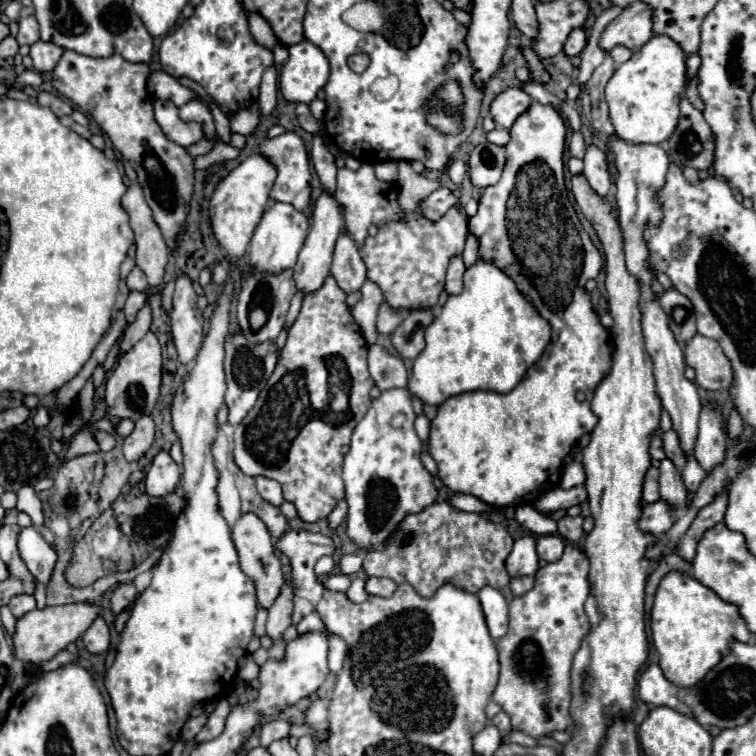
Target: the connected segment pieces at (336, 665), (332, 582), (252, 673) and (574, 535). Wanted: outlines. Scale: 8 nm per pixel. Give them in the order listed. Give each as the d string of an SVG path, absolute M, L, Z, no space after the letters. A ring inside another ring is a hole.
M330 636L330 650L328 650L328 668L332 672L340 672L342 670L342 664L344 664L344 658L346 658L346 652L348 652L348 646L344 644L344 640L340 636Z
M332 574L328 580L326 580L326 584L324 584L324 588L330 588L330 590L348 590L350 588L350 584L352 584L352 580L350 580L350 576L346 576L346 574Z
M247 655L240 660L240 667L237 672L237 677L251 683L256 679L260 672L260 667L254 662L252 655Z
M564 516L558 520L558 534L570 542L578 542L582 538L582 516Z

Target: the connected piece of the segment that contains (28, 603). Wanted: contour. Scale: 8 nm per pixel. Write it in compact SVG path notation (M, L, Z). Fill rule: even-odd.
M20 594L20 596L14 596L14 598L10 600L8 608L12 610L12 614L14 614L16 618L20 618L22 614L26 614L26 612L30 612L30 610L36 608L36 600L34 600L34 596Z

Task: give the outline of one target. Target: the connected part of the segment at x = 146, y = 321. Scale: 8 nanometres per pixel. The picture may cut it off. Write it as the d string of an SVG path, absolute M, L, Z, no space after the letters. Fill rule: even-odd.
M146 304L146 306L138 312L138 318L126 328L124 338L122 338L122 342L120 342L120 352L118 352L118 356L124 356L128 350L132 350L132 346L134 346L136 342L142 340L142 336L150 330L150 322L152 322L152 314L150 314L150 306Z

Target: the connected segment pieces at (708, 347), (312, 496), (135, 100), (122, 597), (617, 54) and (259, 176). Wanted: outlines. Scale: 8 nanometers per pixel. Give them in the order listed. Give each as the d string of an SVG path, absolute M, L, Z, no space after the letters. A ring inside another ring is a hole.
M696 334L686 350L686 364L696 370L696 384L706 390L728 390L734 380L732 362L724 356L724 350L716 340Z
M332 274L328 276L328 280L324 280L322 288L318 288L316 292L310 292L308 296L304 296L304 302L302 302L302 308L300 308L300 314L298 318L294 320L294 324L290 326L288 330L288 340L284 344L284 348L280 350L280 358L278 358L278 364L276 364L276 370L274 374L270 376L266 388L260 392L254 408L248 412L248 416L236 426L236 432L234 432L234 460L238 464L238 468L248 474L248 476L268 476L272 480L278 480L282 490L284 490L284 500L290 500L296 510L298 510L298 516L304 520L304 522L316 522L320 518L326 518L334 506L344 498L344 482L342 482L342 462L344 462L344 456L348 452L348 444L350 444L350 434L354 430L354 426L360 422L360 418L364 416L364 412L368 410L368 404L370 404L370 388L374 384L374 380L370 378L370 372L368 372L368 364L366 364L366 352L368 352L368 346L366 346L366 340L360 332L360 326L356 324L356 320L352 320L352 308L346 304L346 292L336 284L336 280L332 280ZM336 394L346 394L348 396L348 408L346 412L334 412L332 410L332 400L336 398Z
M64 50L60 62L52 70L52 84L60 96L72 100L82 112L90 112L122 158L134 166L146 202L154 212L154 220L168 246L174 248L174 238L184 224L194 188L194 166L186 148L168 140L156 124L152 100L146 90L148 76L148 64L134 64L118 54L110 58L92 58Z
M118 584L112 594L112 612L120 614L130 602L134 602L136 594L138 590L134 588L134 584Z
M616 46L616 48L610 50L610 56L614 58L616 64L622 64L622 62L630 60L632 54L634 54L634 50L632 50L632 48L624 48L624 46Z
M252 154L226 178L218 182L214 196L210 198L210 222L214 236L218 238L220 246L226 250L230 258L244 256L252 232L268 206L274 180L276 180L276 168L272 168L272 162L262 154Z

